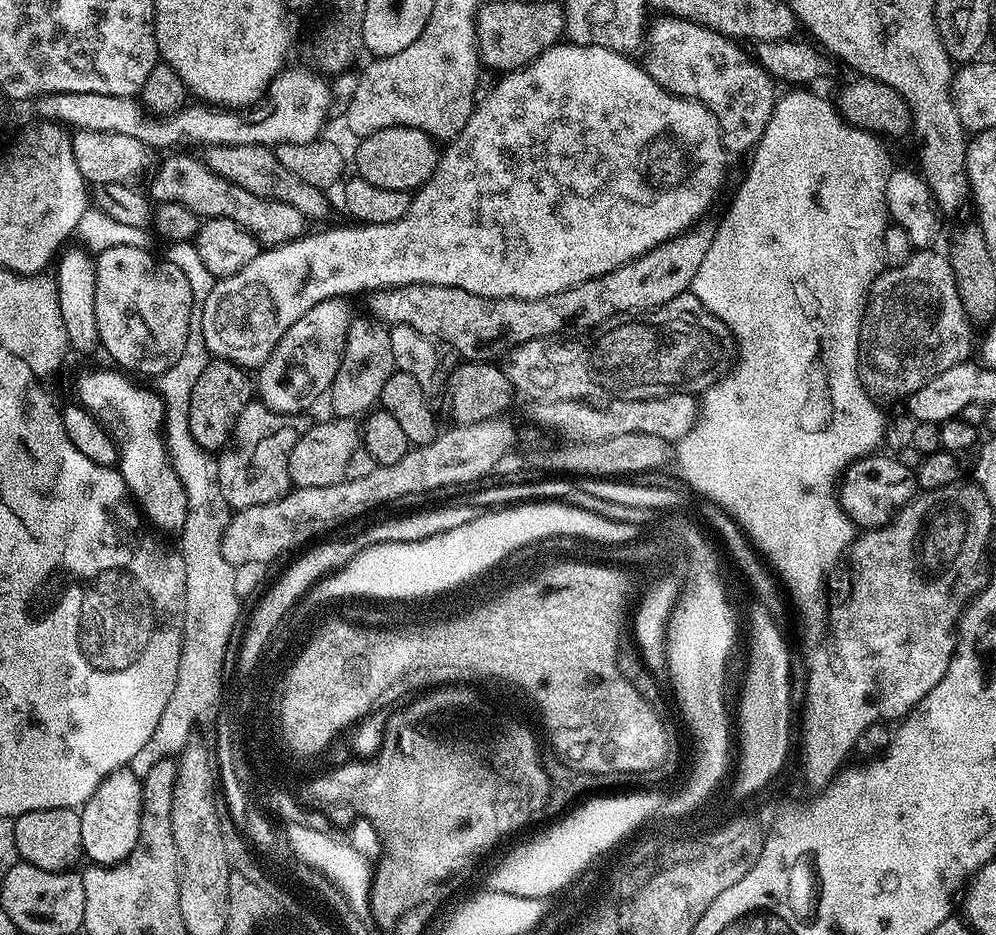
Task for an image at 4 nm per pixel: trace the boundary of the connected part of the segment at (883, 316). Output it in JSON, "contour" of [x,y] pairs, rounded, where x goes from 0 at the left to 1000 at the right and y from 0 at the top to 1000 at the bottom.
{"contour":[[[920,267],[913,278],[906,280],[906,284],[901,287],[889,286],[881,295],[880,301],[873,306],[871,311],[871,322],[867,324],[867,339],[863,342],[863,406],[867,410],[867,416],[872,419],[877,428],[889,430],[888,428],[911,429],[912,425],[917,424],[927,411],[934,409],[942,400],[954,396],[954,391],[967,389],[973,384],[972,375],[977,375],[978,364],[976,368],[977,348],[972,341],[970,332],[966,327],[966,319],[962,312],[958,289],[954,289],[954,280],[947,268],[941,267]]]}

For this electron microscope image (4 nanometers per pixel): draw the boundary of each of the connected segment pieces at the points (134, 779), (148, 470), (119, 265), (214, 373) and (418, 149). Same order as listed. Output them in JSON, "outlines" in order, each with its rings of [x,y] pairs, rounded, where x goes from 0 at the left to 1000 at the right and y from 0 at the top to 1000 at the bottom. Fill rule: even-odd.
{"outlines":[[[[132,820],[119,821],[109,828],[90,849],[83,864],[79,865],[82,879],[83,914],[88,916],[93,925],[111,926],[122,922],[135,909],[141,891],[143,879],[143,845],[142,831]]],[[[107,393],[82,399],[76,406],[75,427],[101,453],[114,459],[118,499],[144,555],[154,566],[180,571],[187,558],[187,524],[183,524],[183,516],[179,516],[179,507],[175,507],[169,478],[165,476],[165,427],[160,418],[140,415],[132,401]]],[[[110,263],[99,270],[95,279],[94,341],[98,344],[100,372],[108,375],[113,385],[109,386],[126,399],[138,403],[161,403],[175,391],[175,387],[179,387],[179,383],[183,383],[187,374],[187,361],[195,340],[193,311],[191,302],[187,302],[187,293],[183,293],[183,289],[164,273],[156,274],[153,267],[139,263]]],[[[214,384],[203,396],[199,409],[195,409],[191,417],[191,464],[195,464],[195,473],[208,483],[220,484],[232,472],[243,439],[255,427],[255,406],[249,402],[252,401],[246,395],[229,385]]],[[[396,135],[385,137],[376,143],[364,147],[357,158],[356,187],[362,188],[374,199],[384,199],[384,203],[404,203],[417,206],[436,186],[442,171],[439,151],[429,145],[423,137]]]]}

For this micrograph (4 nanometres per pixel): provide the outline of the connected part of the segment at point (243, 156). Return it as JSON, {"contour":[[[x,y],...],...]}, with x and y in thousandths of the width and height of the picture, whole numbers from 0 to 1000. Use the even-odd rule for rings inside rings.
{"contour":[[[218,154],[208,159],[207,173],[220,184],[228,188],[231,195],[243,199],[243,203],[251,203],[255,207],[265,210],[269,214],[287,216],[287,220],[295,220],[299,229],[303,229],[310,236],[321,235],[329,227],[329,214],[322,202],[311,199],[311,195],[303,195],[303,190],[291,186],[283,173],[279,173],[276,161],[268,154],[251,154],[245,156],[223,156]]]}

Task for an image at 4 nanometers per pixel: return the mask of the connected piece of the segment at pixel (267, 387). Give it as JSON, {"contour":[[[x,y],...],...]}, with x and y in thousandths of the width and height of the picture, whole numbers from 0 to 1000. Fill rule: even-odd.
{"contour":[[[345,319],[319,323],[319,327],[307,332],[307,336],[283,357],[279,370],[275,370],[271,383],[267,383],[259,396],[259,424],[267,435],[276,441],[298,443],[332,416],[345,378],[347,353],[355,341],[349,325]]]}

